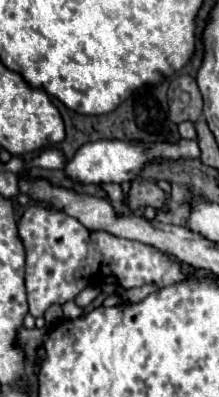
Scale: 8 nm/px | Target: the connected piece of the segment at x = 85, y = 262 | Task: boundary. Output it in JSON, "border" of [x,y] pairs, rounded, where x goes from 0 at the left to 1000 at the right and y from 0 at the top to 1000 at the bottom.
{"border":[[[192,521],[119,526],[119,537],[82,557],[82,587],[128,627],[119,733],[146,798],[192,798],[237,763],[283,768],[301,758],[329,758],[393,718],[429,708],[429,693],[521,693],[566,728],[676,713],[758,723],[849,703],[822,683],[822,668],[804,657],[776,657],[767,642],[712,632],[703,622],[630,607],[539,602],[484,582],[411,582],[338,547],[274,531],[219,531]]]}

